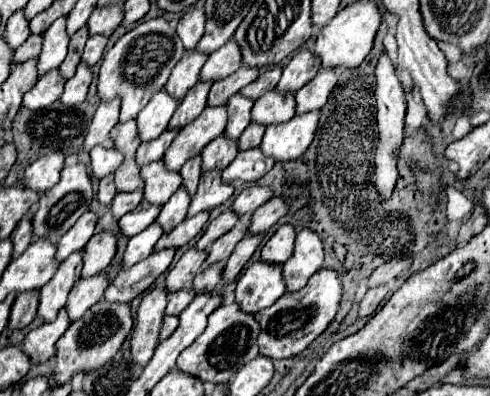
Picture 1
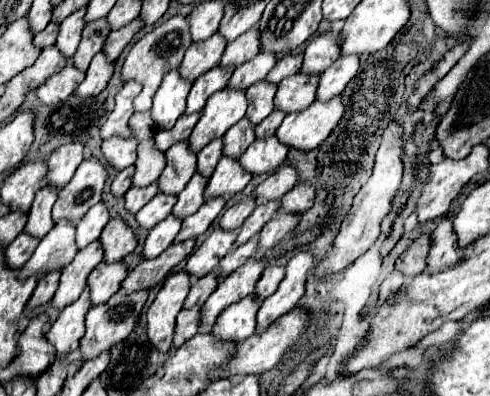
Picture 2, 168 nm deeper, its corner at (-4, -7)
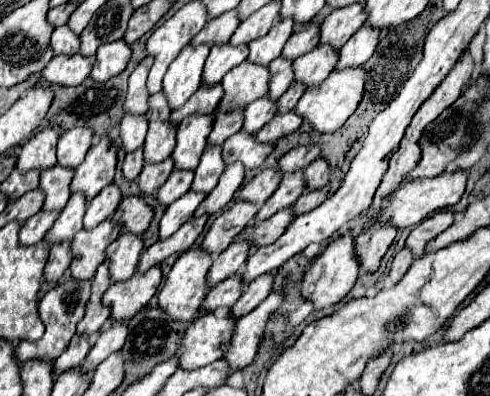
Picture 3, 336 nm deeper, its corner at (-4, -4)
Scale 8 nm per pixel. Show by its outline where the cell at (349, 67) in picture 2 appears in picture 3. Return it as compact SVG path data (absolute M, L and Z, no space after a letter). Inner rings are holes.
M362 25L358 33L354 33L350 41L340 49L340 59L338 59L336 69L356 67L356 65L366 63L376 51L378 41L380 41L380 31L372 29L372 25Z

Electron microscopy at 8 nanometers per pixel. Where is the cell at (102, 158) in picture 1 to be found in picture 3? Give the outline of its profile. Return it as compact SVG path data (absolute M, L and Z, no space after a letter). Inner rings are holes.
M124 115L122 123L120 123L120 137L122 137L124 149L130 153L130 151L136 151L138 147L142 147L146 131L148 131L146 115L142 115L142 117Z

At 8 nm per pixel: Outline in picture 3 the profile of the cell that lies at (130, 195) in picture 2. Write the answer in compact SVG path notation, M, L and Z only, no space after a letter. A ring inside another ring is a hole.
M172 157L164 159L162 165L144 165L142 173L140 173L140 189L142 193L152 193L158 187L162 187L168 179L168 175L172 173L174 165L172 165Z

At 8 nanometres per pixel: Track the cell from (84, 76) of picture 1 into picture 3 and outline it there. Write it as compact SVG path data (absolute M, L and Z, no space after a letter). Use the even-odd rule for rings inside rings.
M124 39L106 43L96 51L96 63L90 77L94 81L108 81L126 69L130 57L132 49Z

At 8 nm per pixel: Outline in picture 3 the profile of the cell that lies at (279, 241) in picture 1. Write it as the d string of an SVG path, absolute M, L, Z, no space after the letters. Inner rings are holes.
M270 273L256 277L256 279L248 285L246 293L236 301L236 305L230 307L230 315L236 317L236 319L240 319L242 315L246 315L246 313L250 313L252 309L256 309L256 307L270 295L270 291L272 291L272 281L274 281L274 279L272 279Z

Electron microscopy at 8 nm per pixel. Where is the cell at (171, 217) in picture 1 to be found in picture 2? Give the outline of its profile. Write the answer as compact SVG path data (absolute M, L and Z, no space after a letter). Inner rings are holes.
M194 174L192 180L186 184L186 188L178 194L178 202L174 204L172 216L176 216L178 220L184 220L186 216L194 214L202 204L202 192L206 188L206 178L202 178L200 174Z

